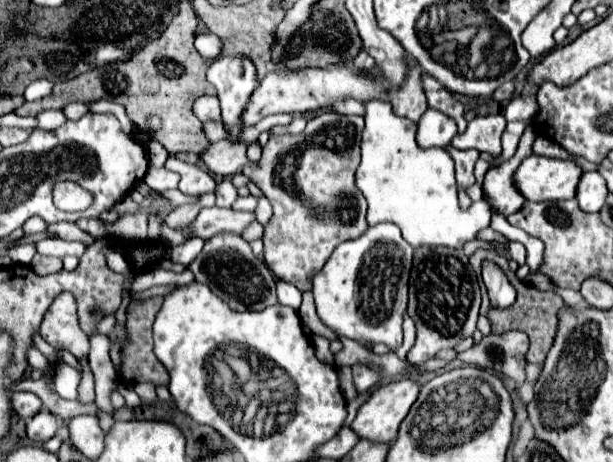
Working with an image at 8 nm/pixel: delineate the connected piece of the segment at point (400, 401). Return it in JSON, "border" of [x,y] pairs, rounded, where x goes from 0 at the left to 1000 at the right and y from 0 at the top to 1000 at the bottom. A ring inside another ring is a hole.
{"border":[[[654,820],[654,825],[641,825],[631,833],[615,838],[605,859],[599,864],[599,872],[589,877],[589,885],[582,890],[579,911],[573,916],[573,924],[582,933],[582,942],[589,942],[589,950],[602,950],[602,955],[641,955],[651,937],[651,920],[661,907],[661,898],[667,894],[670,877],[680,868],[687,833],[674,820]]]}

